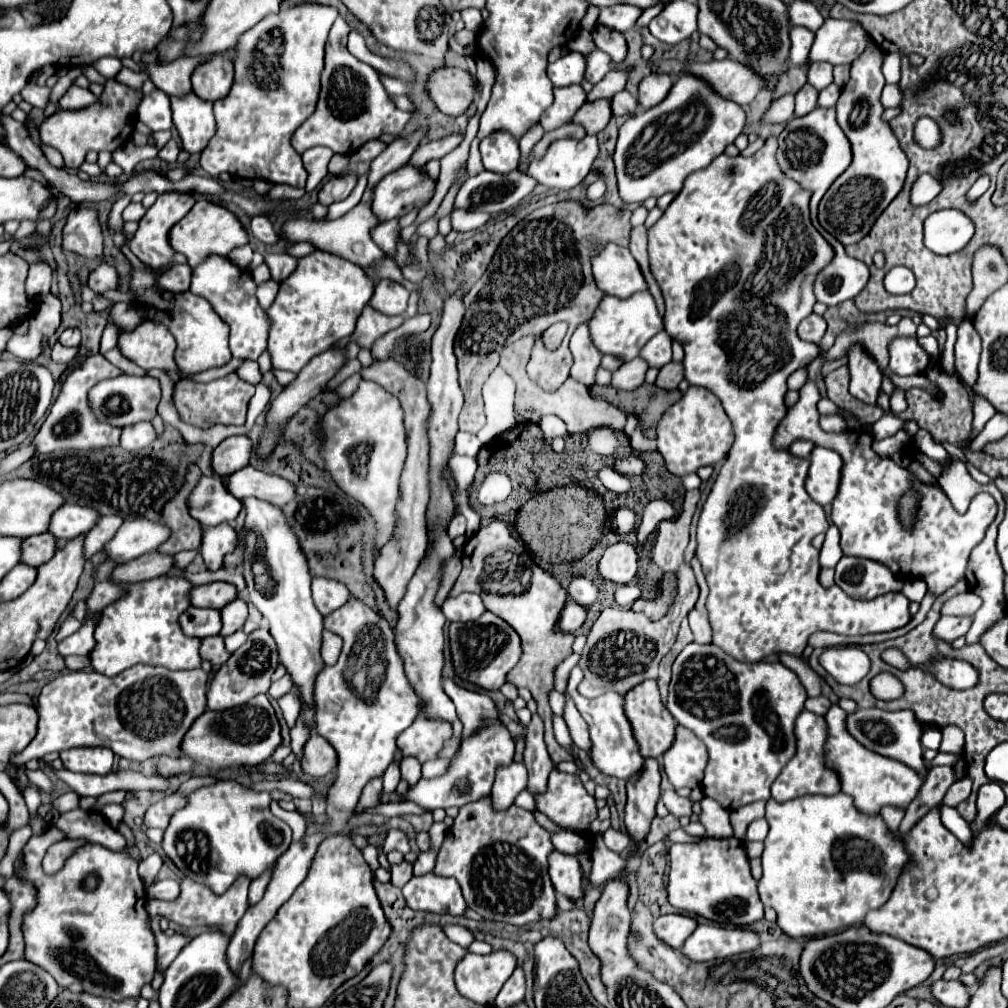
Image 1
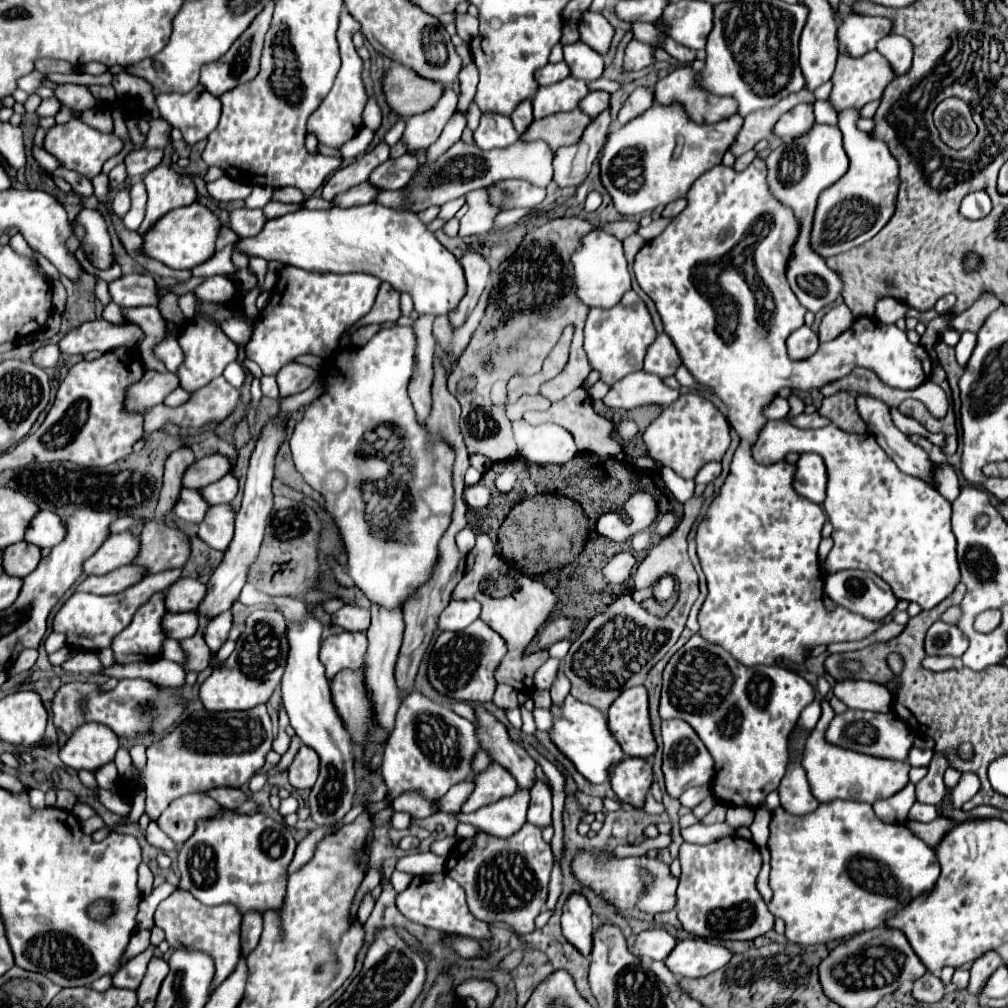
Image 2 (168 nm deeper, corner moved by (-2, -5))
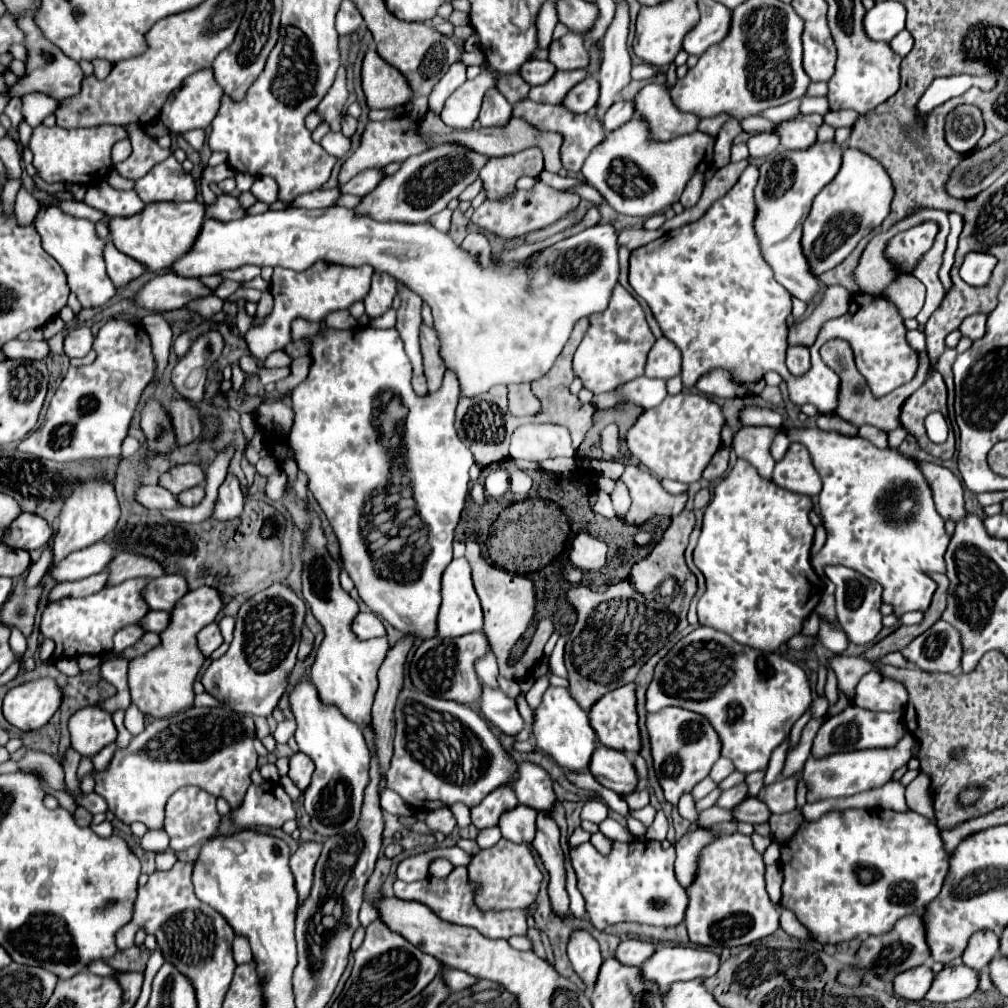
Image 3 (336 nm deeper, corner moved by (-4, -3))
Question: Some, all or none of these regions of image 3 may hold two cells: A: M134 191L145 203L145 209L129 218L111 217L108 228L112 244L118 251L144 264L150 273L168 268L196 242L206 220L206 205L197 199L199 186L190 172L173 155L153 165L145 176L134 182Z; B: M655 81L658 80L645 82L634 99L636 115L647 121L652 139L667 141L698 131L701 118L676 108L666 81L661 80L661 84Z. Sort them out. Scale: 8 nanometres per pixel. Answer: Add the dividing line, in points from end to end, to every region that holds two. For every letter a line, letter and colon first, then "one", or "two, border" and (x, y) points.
A: two, border (197, 198), (182, 201), (155, 201), (146, 205)
B: one

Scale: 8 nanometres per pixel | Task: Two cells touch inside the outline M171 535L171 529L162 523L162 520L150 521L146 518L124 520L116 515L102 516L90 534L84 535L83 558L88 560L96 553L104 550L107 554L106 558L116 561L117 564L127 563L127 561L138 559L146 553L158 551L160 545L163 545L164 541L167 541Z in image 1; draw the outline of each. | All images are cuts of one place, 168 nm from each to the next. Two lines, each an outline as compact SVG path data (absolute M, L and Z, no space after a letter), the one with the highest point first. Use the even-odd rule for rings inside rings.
M116 515L102 516L90 534L84 535L83 558L88 560L96 553L104 550L104 545L118 533L123 523L122 517Z
M124 520L118 533L104 545L106 558L116 561L117 564L127 563L146 553L158 551L160 545L163 545L171 535L171 529L162 523L162 520Z

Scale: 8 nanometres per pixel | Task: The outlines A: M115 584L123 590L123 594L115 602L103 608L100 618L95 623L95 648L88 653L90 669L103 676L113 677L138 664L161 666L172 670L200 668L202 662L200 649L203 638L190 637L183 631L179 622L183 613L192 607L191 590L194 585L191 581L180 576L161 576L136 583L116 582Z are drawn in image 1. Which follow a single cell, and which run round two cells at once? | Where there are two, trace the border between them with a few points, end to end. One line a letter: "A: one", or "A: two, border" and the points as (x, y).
A: one

